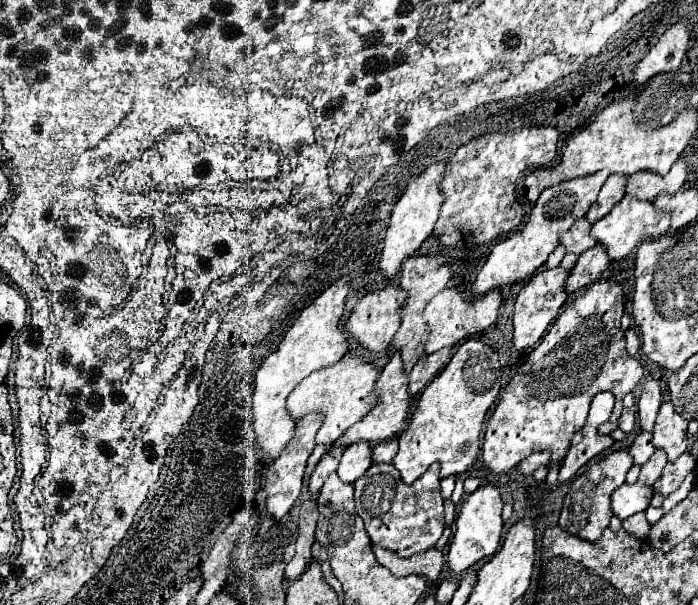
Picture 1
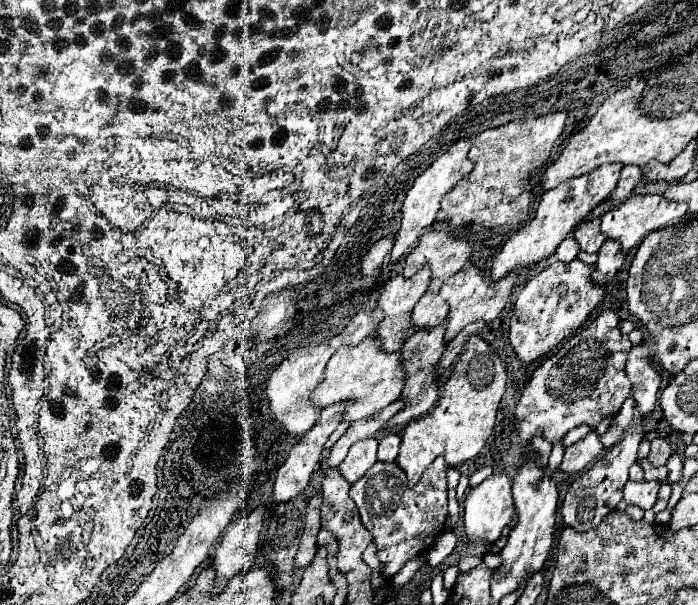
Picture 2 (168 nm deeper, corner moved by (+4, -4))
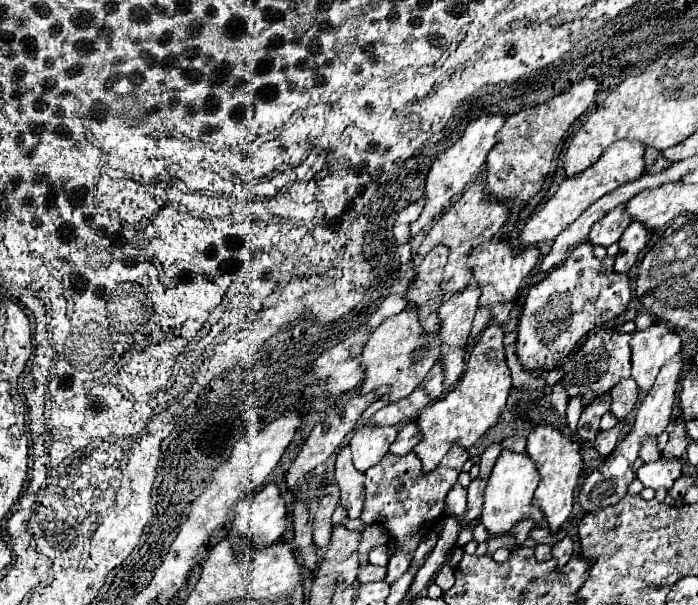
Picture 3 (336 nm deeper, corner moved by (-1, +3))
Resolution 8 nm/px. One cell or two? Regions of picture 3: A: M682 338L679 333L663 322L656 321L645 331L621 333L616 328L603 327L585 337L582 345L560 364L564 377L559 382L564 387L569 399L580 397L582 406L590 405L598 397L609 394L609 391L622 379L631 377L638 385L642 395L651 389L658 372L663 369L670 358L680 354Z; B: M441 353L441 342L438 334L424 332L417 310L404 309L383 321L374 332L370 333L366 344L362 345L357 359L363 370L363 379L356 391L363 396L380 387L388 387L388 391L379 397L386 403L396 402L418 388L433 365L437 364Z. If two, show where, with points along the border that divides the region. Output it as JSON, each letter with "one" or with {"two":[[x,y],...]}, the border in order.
{"A":{"two":[[633,333],[629,340],[631,376]]},"B":"one"}

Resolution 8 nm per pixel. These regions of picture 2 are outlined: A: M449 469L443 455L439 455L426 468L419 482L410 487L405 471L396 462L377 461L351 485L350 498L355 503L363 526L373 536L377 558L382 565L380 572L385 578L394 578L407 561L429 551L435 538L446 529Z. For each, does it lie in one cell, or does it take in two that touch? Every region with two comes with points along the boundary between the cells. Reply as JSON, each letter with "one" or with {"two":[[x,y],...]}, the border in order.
{"A":"one"}

